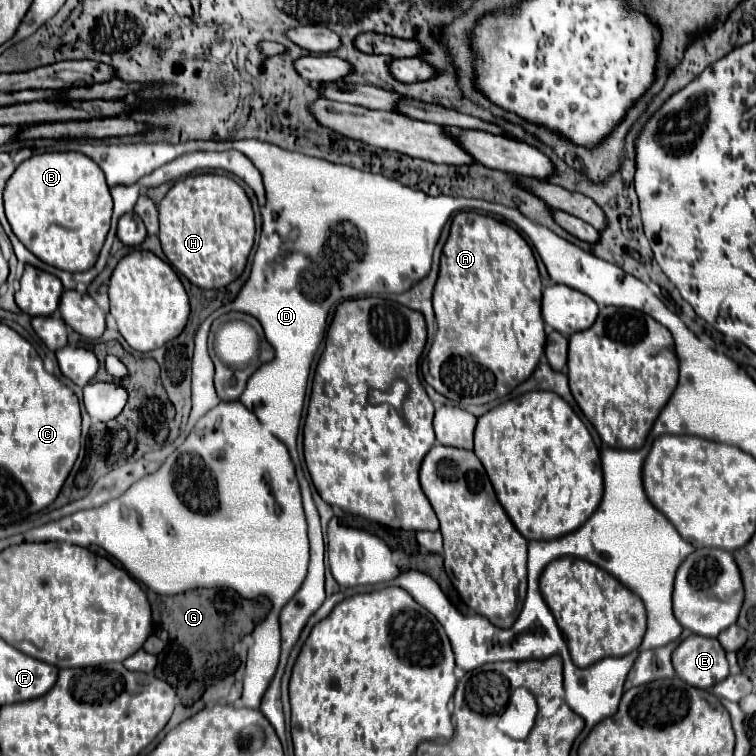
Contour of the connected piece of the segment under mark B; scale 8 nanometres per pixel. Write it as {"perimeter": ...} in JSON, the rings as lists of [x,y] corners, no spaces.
{"perimeter":[[[49,152],[25,160],[5,186],[5,214],[13,234],[39,260],[67,272],[93,268],[111,224],[113,200],[101,168],[81,152]]]}

